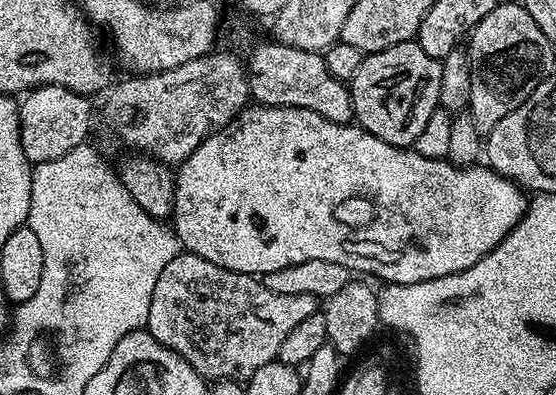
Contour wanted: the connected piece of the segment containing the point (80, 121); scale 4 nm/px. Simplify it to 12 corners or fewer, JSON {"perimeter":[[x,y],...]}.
{"perimeter":[[64,86],[19,102],[21,148],[34,164],[88,141],[91,102]]}

